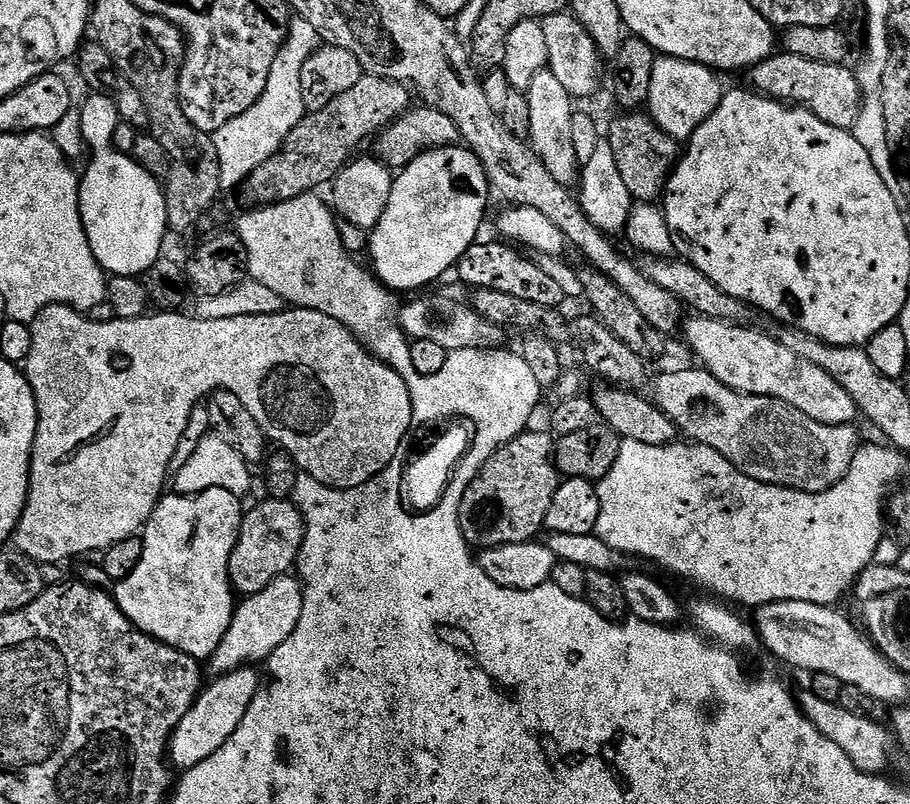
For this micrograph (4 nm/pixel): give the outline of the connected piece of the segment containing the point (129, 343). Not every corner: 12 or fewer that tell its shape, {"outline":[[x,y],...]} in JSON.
{"outline":[[333,316],[30,327],[15,551],[103,553],[154,514],[192,411],[246,402],[357,488],[406,382]]}

